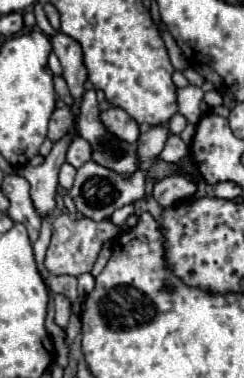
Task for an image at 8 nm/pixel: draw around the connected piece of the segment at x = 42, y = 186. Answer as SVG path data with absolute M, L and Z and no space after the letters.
M71 132L69 138L61 138L61 142L55 142L53 150L49 152L49 156L41 166L23 166L17 170L31 184L31 200L41 216L51 214L55 208L59 168L65 162L65 154L73 138L77 138L77 132Z

